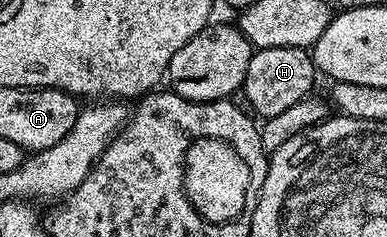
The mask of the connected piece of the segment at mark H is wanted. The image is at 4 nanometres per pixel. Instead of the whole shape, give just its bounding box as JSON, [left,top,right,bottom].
[241,47,315,120]

